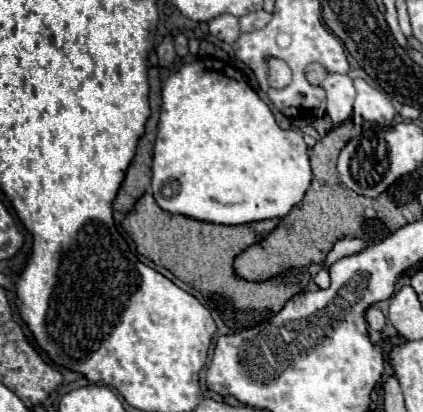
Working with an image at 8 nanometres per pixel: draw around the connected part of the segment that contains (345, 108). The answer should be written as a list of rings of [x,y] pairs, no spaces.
[[[309,65],[307,77],[309,81],[313,81],[315,85],[321,85],[327,91],[327,113],[333,125],[339,125],[351,117],[355,87],[349,75],[339,75],[339,73],[331,75],[331,73],[325,73],[321,65]]]

